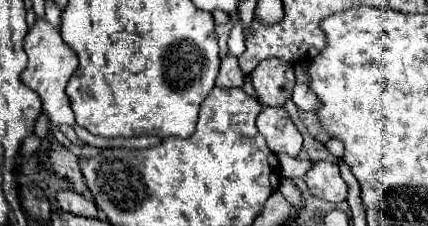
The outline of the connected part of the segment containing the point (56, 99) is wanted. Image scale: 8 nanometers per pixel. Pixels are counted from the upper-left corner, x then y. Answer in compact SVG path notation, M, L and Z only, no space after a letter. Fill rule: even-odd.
M45 19L41 21L35 21L35 25L27 31L25 35L25 53L29 57L29 63L25 67L25 71L21 73L21 81L33 89L35 93L39 93L41 97L41 109L43 113L49 117L51 125L69 125L75 129L77 137L87 143L87 145L93 145L93 147L113 147L113 139L103 139L103 137L95 137L91 135L89 131L85 131L83 127L79 127L75 123L75 117L73 117L73 111L69 107L69 99L65 95L65 87L67 87L67 81L69 77L73 75L73 71L77 69L79 61L75 57L75 53L71 51L71 47L65 45L65 41L61 39L61 33L59 33L59 27L53 27L49 25Z

